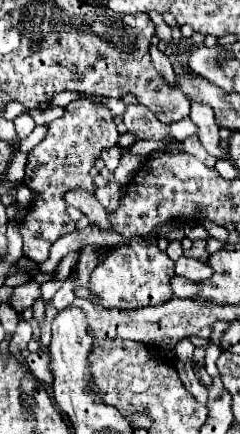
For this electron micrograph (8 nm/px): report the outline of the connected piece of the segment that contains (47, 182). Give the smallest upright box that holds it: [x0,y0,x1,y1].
[20,100,120,264]

